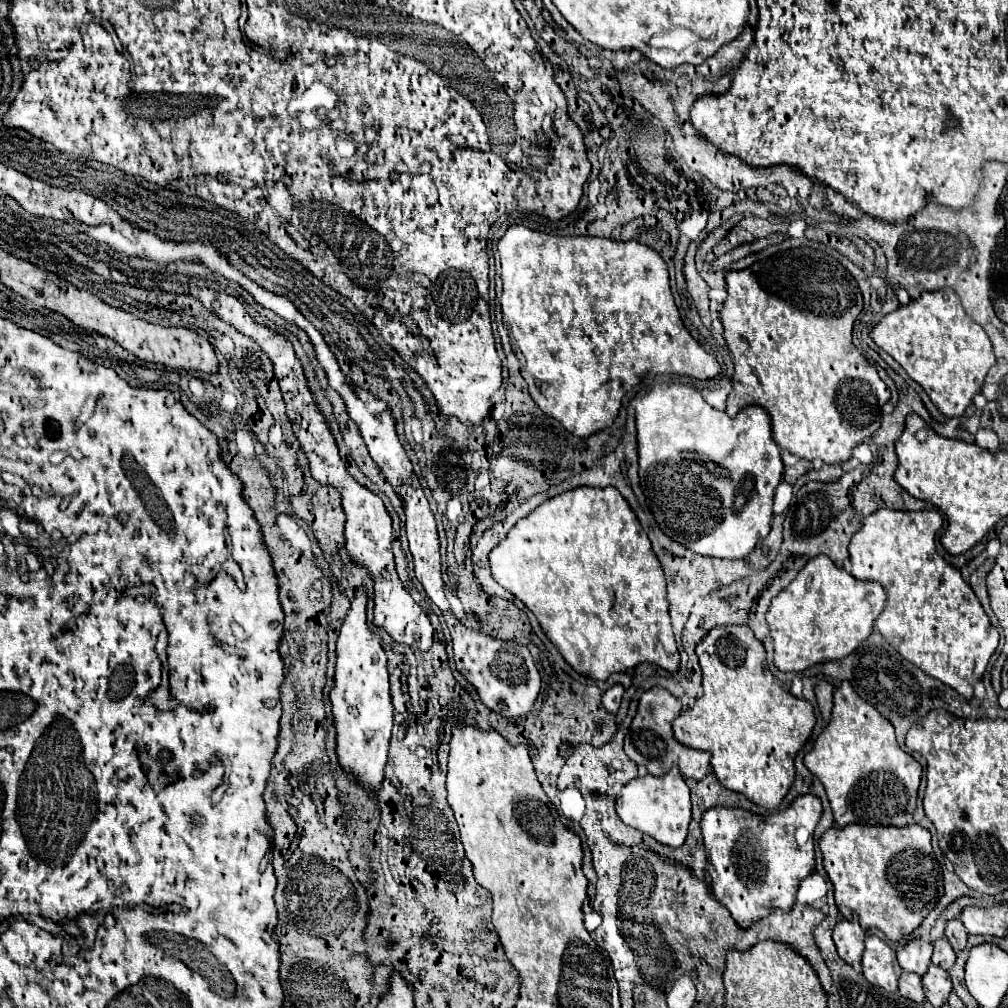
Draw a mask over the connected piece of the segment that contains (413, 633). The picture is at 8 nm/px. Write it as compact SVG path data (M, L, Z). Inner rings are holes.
M218 295L216 301L202 301L202 303L206 303L206 307L210 311L214 311L222 321L226 321L226 323L234 325L238 331L244 331L246 335L250 335L264 349L264 353L272 359L274 375L276 375L276 379L280 383L280 391L282 391L284 403L286 403L286 415L290 419L290 423L292 423L296 439L300 441L300 449L308 457L310 475L320 485L334 487L342 495L342 507L344 507L346 516L344 531L346 551L348 551L354 567L368 571L368 575L374 579L374 625L384 629L398 643L406 643L406 645L416 647L420 651L430 649L432 637L434 637L432 623L430 623L426 611L404 589L404 585L398 579L398 573L394 569L392 519L388 511L386 511L382 499L376 493L372 493L370 489L362 487L344 469L344 463L342 463L342 459L338 455L336 441L334 441L334 437L332 437L324 417L316 411L312 393L308 391L308 385L306 385L306 377L304 377L302 365L300 365L292 345L282 335L272 333L270 329L258 325L246 313L244 305L236 297L232 297L232 295ZM264 333L266 333L266 337L264 337Z

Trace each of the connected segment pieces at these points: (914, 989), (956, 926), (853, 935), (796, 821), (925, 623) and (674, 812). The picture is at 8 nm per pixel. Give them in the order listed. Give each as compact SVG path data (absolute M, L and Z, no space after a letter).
M902 973L900 975L900 995L922 1003L924 1001L924 989L922 989L922 981L920 975L916 973Z
M952 919L946 923L946 939L950 941L950 945L954 947L956 953L960 953L964 947L966 947L966 941L968 941L968 933L966 933L966 927L962 925L962 921L958 919Z
M856 915L852 919L842 919L836 923L834 943L836 943L838 955L848 965L860 963L862 953L864 953L864 937L866 937L866 931L860 927Z
M812 793L796 797L786 811L774 813L768 823L742 807L718 805L702 815L712 893L728 907L740 927L750 927L776 907L792 909L800 881L814 869L812 835L820 817L822 801Z
M878 509L864 519L860 531L852 537L848 551L852 559L852 575L858 579L880 581L888 593L886 607L876 619L876 629L884 639L888 639L904 659L920 667L926 675L950 685L970 701L974 683L982 679L986 665L998 647L998 631L992 627L978 597L962 579L960 571L936 553L936 535L942 526L943 518L936 511Z
M672 767L662 777L654 777L648 773L624 785L624 789L620 791L620 797L616 799L616 813L626 825L648 833L656 841L670 845L670 847L680 847L686 839L688 825L692 819L690 789L684 783L684 777L680 775L678 767Z

